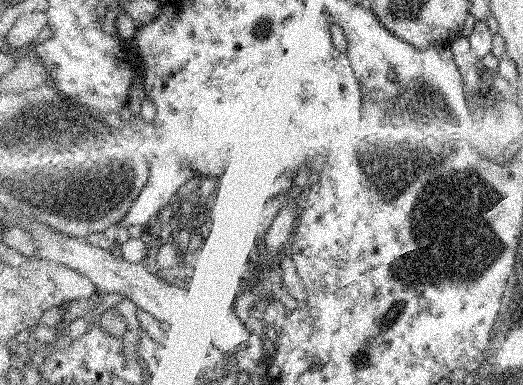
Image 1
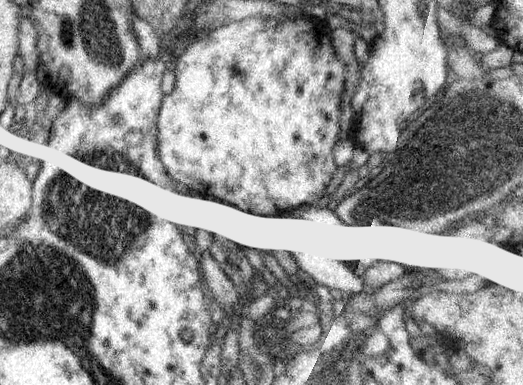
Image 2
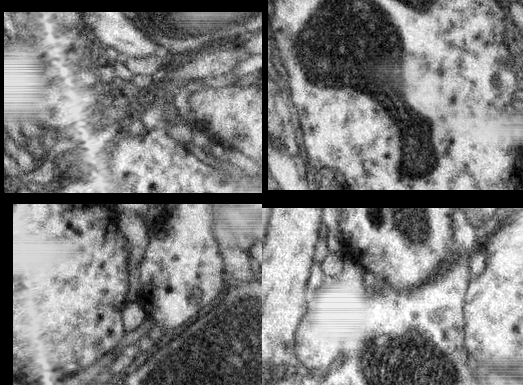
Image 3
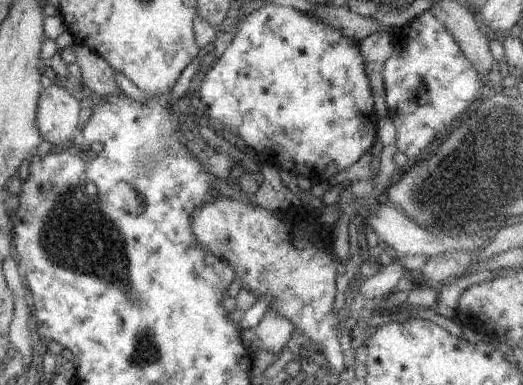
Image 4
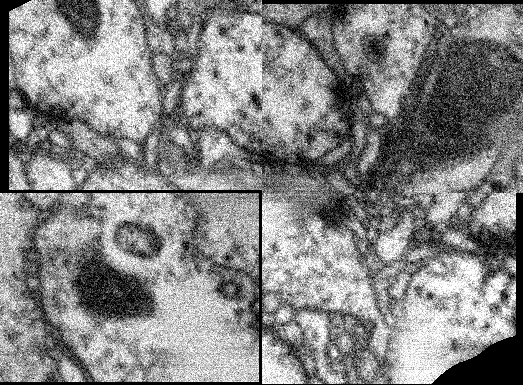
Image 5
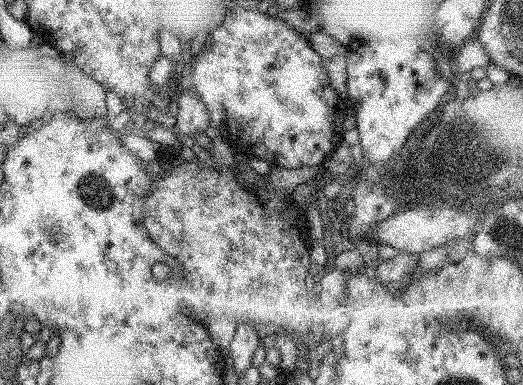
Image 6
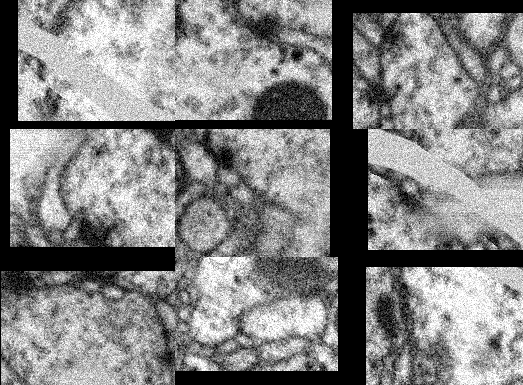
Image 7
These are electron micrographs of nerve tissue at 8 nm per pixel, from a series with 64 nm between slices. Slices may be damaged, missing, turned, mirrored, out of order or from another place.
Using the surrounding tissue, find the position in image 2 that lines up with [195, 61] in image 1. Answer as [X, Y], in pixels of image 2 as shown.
[298, 101]

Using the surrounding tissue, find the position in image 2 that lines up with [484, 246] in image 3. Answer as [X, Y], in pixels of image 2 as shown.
[174, 65]

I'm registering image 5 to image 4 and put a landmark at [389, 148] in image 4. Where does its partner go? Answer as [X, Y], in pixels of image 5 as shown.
[367, 111]

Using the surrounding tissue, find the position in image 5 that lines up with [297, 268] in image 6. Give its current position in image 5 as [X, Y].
[349, 244]

